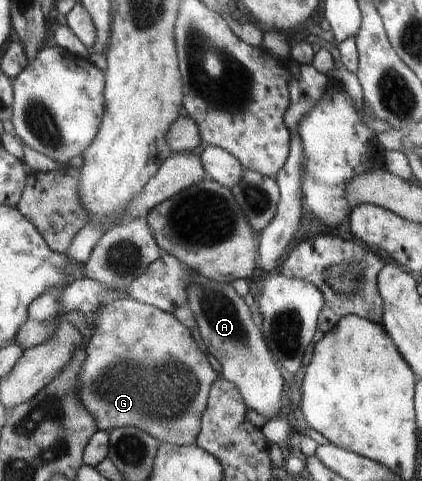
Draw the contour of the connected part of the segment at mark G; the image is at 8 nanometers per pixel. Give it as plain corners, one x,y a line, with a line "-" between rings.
117,299
97,310
92,333
91,339
85,344
84,351
86,352
86,359
82,362
80,368
78,376
80,389
76,394
86,411
94,417
97,430
111,432
119,427
137,427
161,443
171,443
172,445
179,446
196,443
201,428
202,414
207,408
207,396
209,396
211,387
215,380
220,377
220,374
217,366
215,364
209,364
209,358
197,348
197,344
193,342
193,338
189,334
189,328
185,328
183,322
178,320
178,317
157,308
155,305
140,303
133,299

